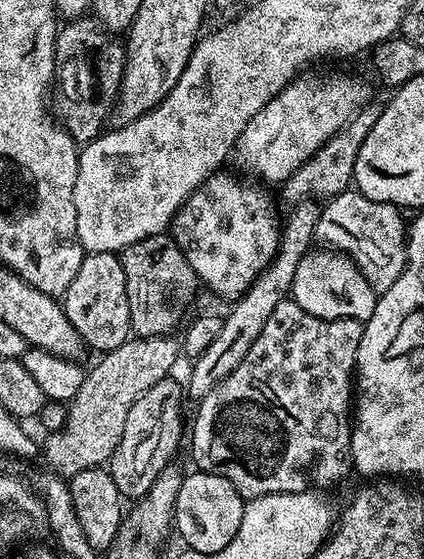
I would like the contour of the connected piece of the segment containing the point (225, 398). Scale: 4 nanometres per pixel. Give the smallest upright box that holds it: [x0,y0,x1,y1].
[190,298,364,498]

